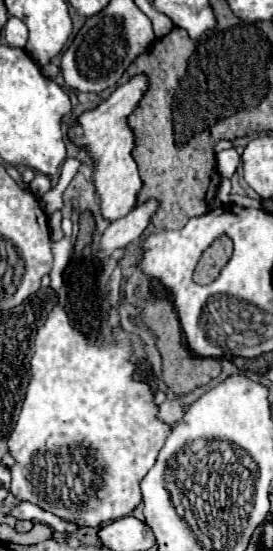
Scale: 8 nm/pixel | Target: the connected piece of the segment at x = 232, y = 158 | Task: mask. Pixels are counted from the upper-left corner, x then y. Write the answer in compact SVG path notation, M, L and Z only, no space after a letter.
M225 149L221 153L217 153L217 171L223 175L223 177L231 177L241 161L239 153L235 149Z

